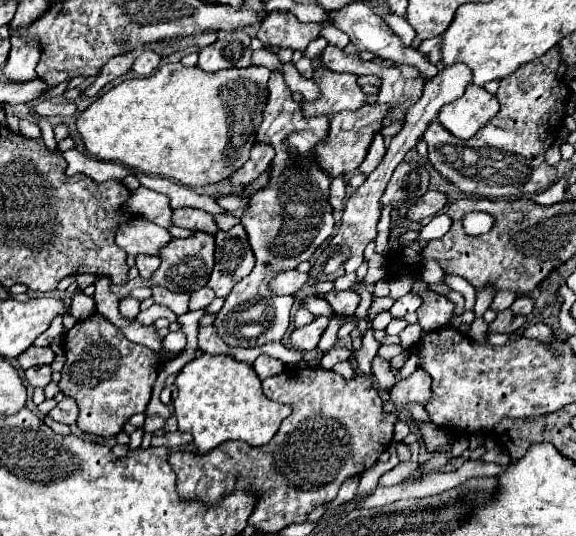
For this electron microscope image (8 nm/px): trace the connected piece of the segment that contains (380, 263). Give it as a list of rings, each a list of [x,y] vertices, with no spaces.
[[[370,241],[370,245],[366,247],[364,257],[368,259],[368,273],[362,279],[362,283],[364,285],[374,285],[374,283],[378,283],[386,275],[386,259],[384,259],[384,255],[378,255],[374,251],[374,241]]]

